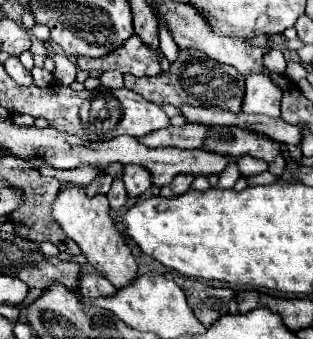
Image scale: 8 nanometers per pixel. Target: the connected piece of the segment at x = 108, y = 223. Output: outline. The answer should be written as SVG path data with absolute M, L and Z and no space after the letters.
M68 182L60 188L56 202L52 202L52 218L56 218L56 222L66 232L66 236L72 238L80 246L86 260L102 276L106 276L116 288L122 288L136 278L136 262L132 258L130 248L126 246L124 238L120 236L120 232L116 230L112 218L110 218L108 198L104 194L88 196L84 186Z

